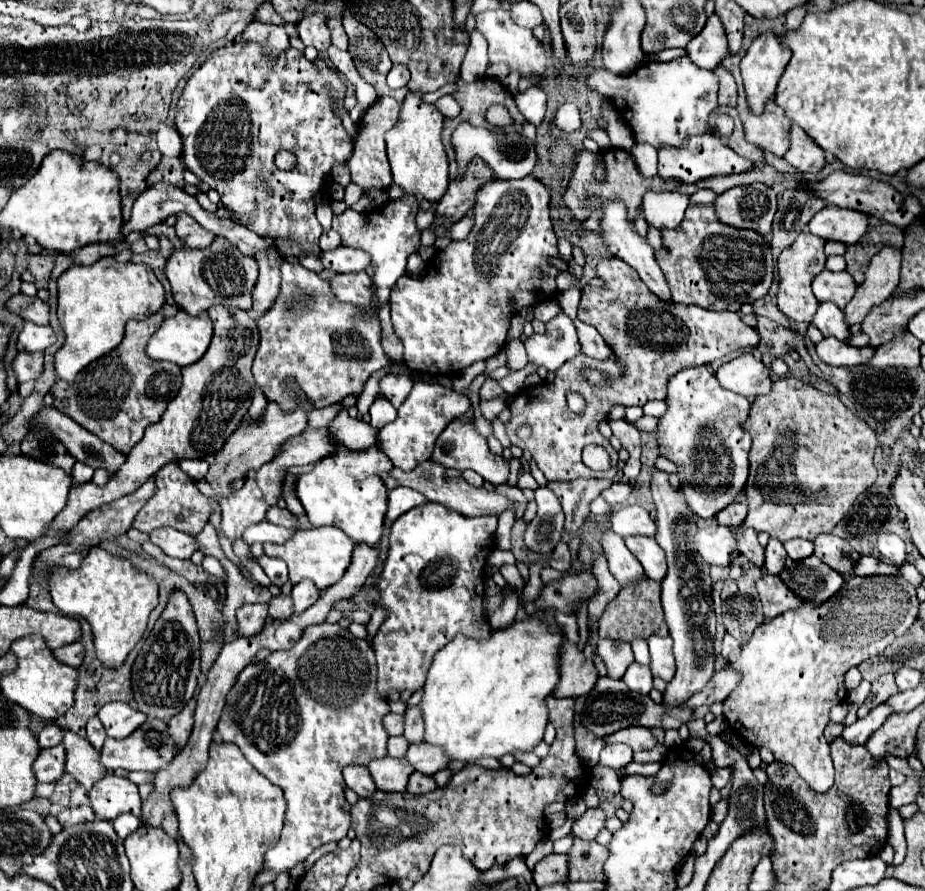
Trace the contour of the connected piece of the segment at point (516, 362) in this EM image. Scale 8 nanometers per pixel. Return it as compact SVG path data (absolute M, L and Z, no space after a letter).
M511 340L509 346L505 348L505 354L507 354L507 368L511 372L525 368L525 364L529 362L527 360L527 352L525 352L525 346L523 346L521 340Z

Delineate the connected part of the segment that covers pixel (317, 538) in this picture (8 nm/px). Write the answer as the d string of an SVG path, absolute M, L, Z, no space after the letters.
M323 526L323 528L307 528L301 532L295 532L295 536L285 544L263 544L263 548L267 556L281 558L287 562L289 580L293 584L299 584L303 578L309 578L315 582L315 586L319 586L319 590L327 590L331 584L339 582L339 578L345 574L351 562L351 552L355 544L339 528Z

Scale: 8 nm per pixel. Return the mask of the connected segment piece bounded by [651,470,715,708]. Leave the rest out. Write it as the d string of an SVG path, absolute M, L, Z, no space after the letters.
M653 470L651 476L651 492L657 508L657 526L659 536L655 536L657 544L667 554L667 574L661 582L661 602L665 612L665 622L669 628L669 636L673 638L673 654L677 662L677 672L673 680L667 684L663 692L663 706L677 708L683 706L695 692L701 692L705 684L713 676L713 640L715 640L715 610L713 610L713 582L709 576L709 564L695 550L695 516L689 510L685 496L681 490L671 488L667 480L667 472Z

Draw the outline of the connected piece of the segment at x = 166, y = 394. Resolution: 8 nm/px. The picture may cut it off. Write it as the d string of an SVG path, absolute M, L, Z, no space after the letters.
M153 314L147 320L129 320L123 342L83 368L73 382L57 380L51 386L53 406L73 418L91 434L99 436L119 452L129 454L129 450L143 438L149 424L161 420L171 398L177 396L181 388L181 368L173 362L151 360L145 354L145 346L153 332L161 326L163 314Z

